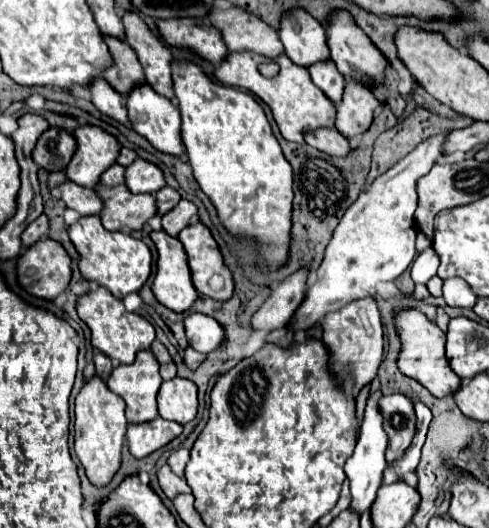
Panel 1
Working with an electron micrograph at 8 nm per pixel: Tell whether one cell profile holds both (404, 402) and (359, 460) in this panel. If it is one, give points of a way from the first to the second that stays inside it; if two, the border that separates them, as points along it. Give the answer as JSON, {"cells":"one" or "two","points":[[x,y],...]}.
{"cells":"two","points":[[384,393],[379,406],[382,410],[383,426],[386,430],[386,433],[388,434],[388,446],[385,452],[385,458],[387,459],[387,462]]}

